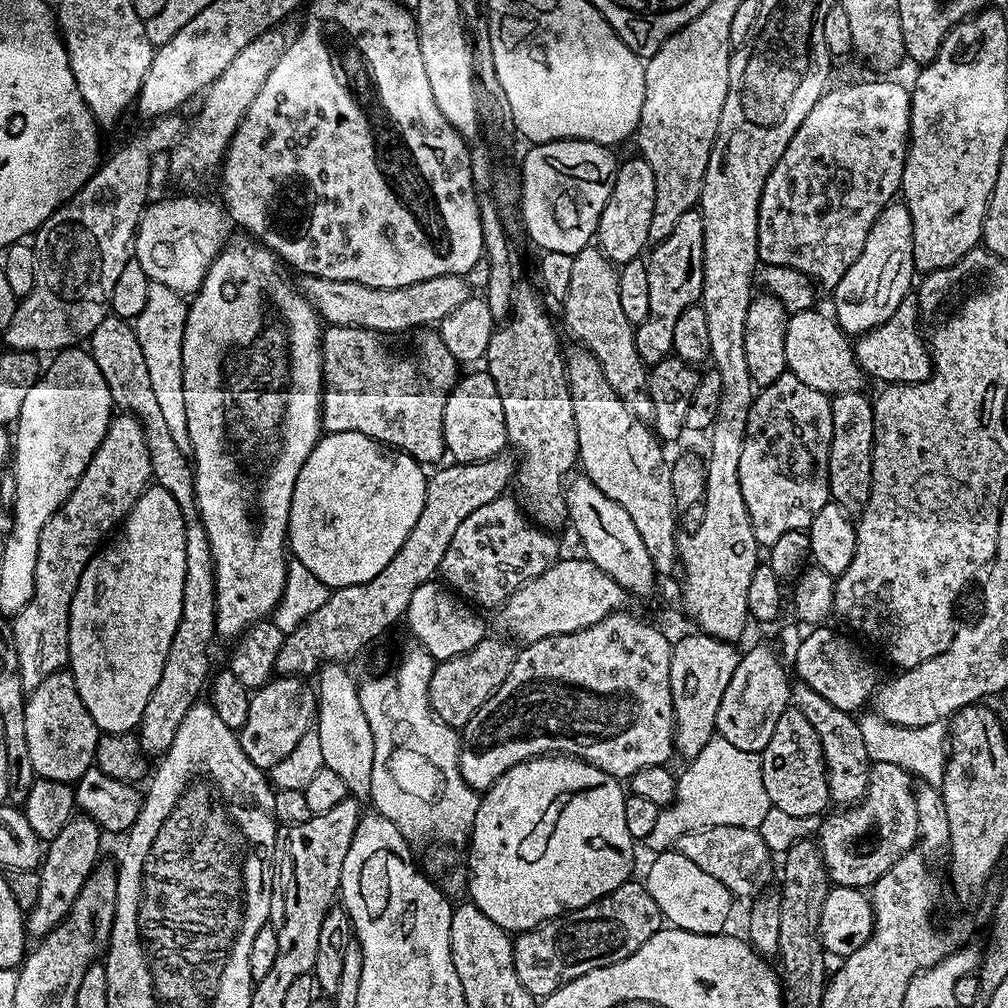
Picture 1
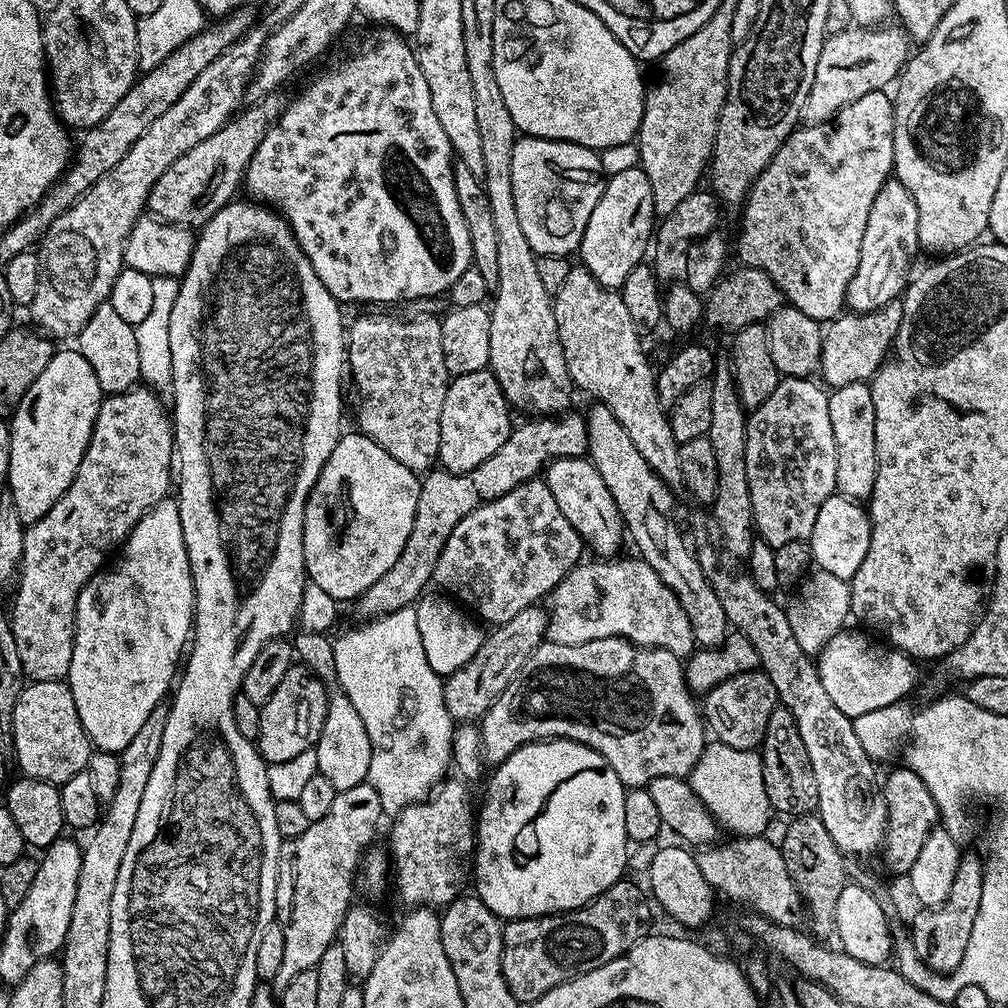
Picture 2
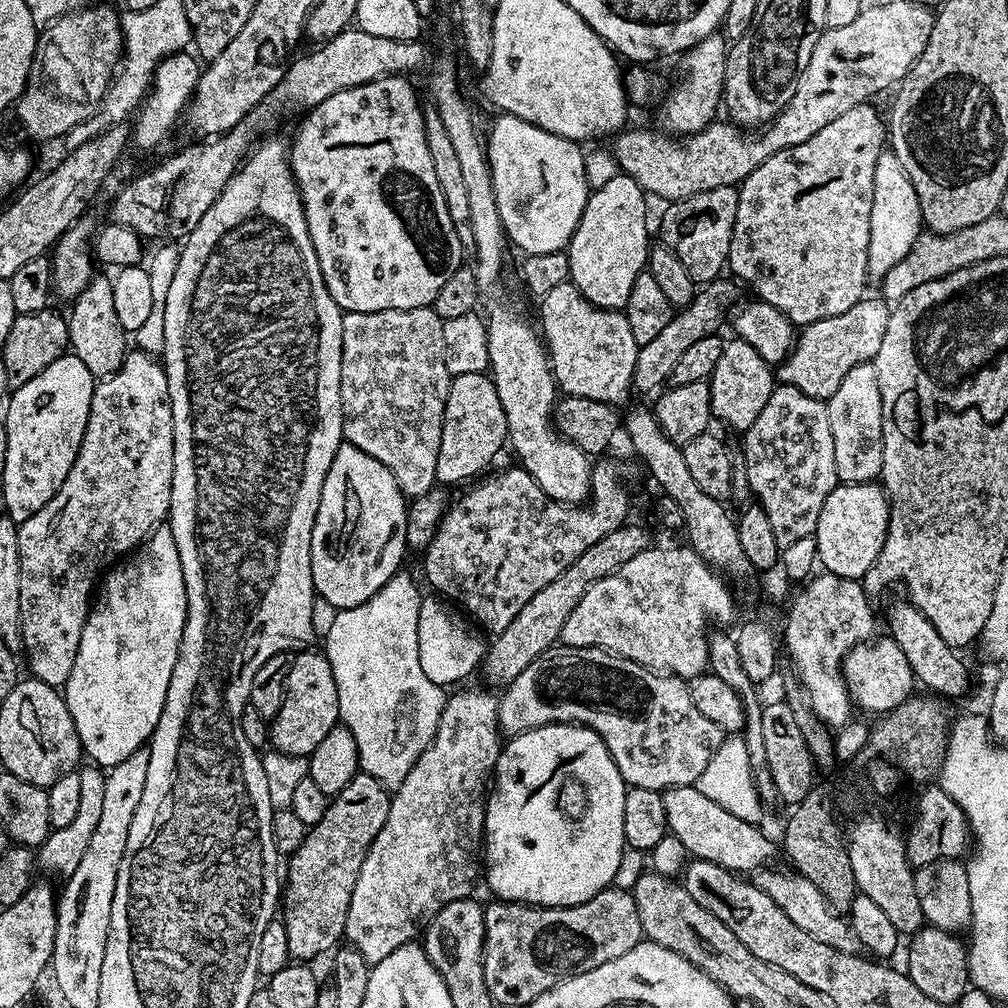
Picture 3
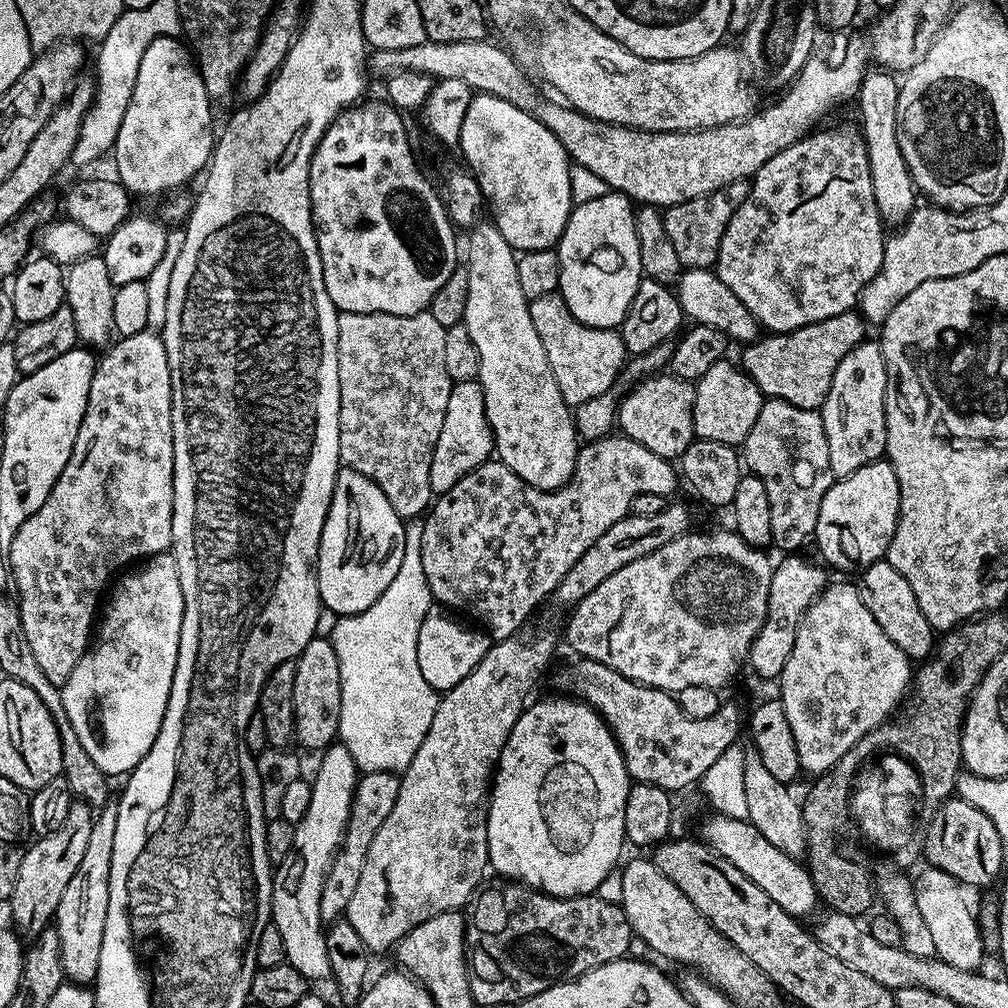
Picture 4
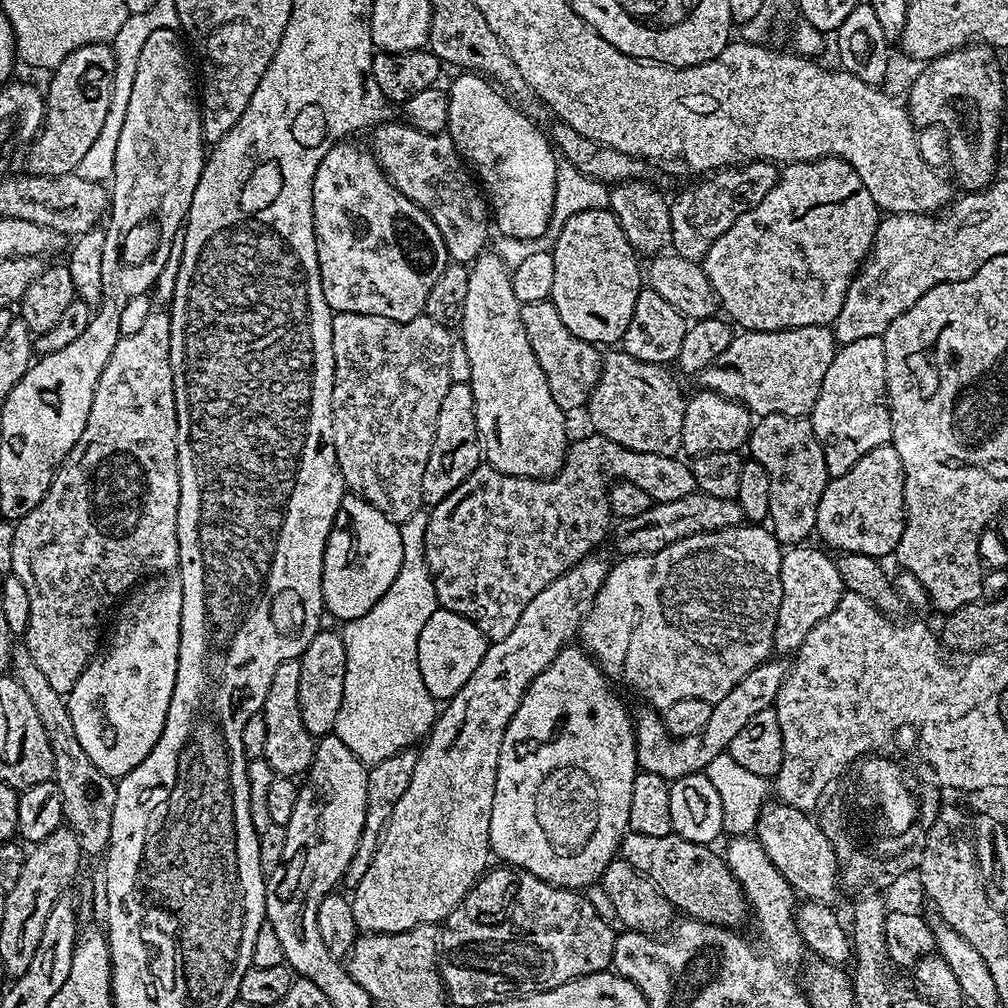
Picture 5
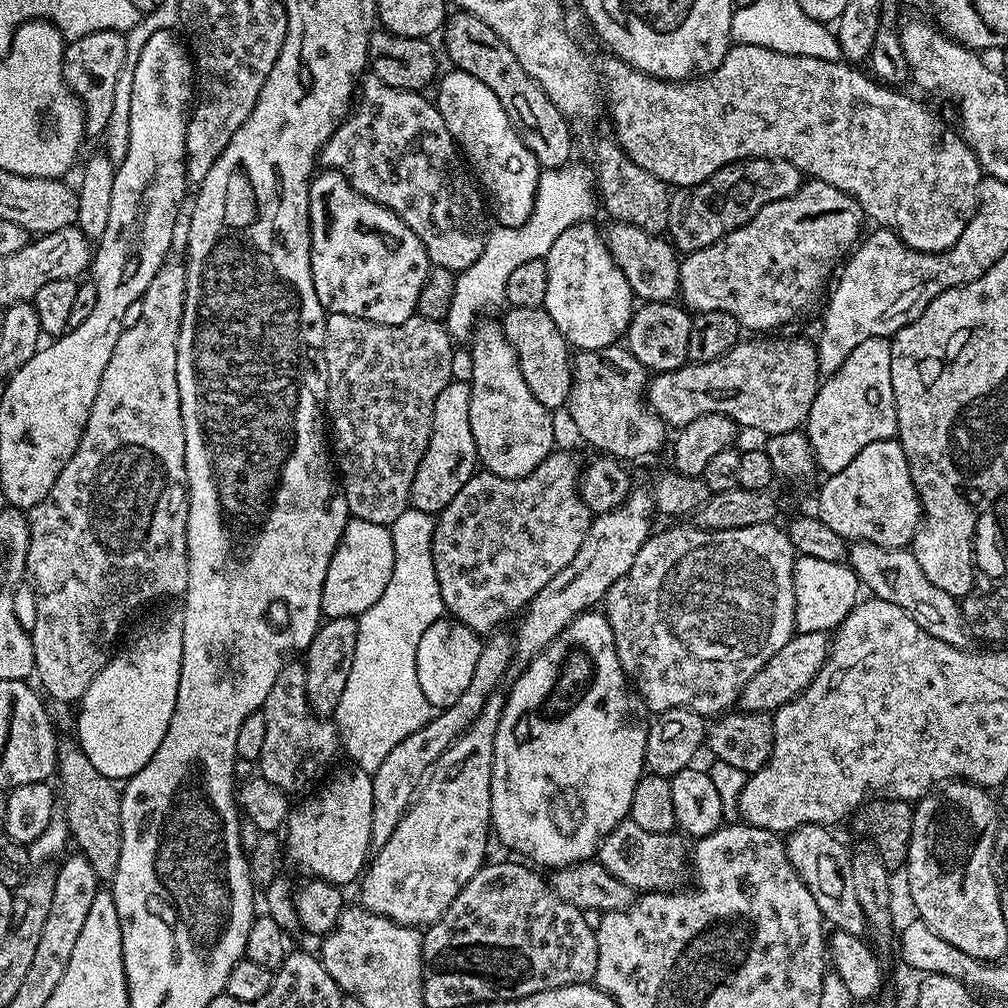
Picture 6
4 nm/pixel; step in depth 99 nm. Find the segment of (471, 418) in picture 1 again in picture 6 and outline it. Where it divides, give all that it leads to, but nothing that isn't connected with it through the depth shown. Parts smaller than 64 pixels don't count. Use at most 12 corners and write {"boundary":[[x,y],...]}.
{"boundary":[[469,381],[434,402],[411,507],[439,514],[477,471]]}

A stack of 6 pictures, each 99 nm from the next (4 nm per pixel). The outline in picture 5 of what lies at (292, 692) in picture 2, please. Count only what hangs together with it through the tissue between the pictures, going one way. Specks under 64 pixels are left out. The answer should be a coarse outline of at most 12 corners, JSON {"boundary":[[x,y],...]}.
{"boundary":[[321,630],[298,658],[302,726],[335,733],[346,646]]}

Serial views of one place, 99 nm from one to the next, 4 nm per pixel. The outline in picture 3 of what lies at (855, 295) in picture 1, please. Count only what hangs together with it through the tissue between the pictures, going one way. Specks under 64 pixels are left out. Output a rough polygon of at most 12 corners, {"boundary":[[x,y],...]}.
{"boundary":[[886,150],[874,166],[868,279],[920,237],[918,194]]}

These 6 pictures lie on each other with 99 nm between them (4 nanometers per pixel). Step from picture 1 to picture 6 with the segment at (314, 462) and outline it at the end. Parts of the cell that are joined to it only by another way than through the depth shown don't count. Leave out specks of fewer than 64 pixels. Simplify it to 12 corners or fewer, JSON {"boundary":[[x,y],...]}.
{"boundary":[[349,519],[326,570],[321,613],[370,610],[390,574],[383,524]]}

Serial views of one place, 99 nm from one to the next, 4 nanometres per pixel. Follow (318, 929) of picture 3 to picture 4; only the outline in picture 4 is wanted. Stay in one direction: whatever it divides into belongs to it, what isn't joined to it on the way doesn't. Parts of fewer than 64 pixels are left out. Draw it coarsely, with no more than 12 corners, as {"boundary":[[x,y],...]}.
{"boundary":[[365,772],[350,797],[340,848],[326,869],[321,921],[354,898],[378,826],[394,810],[400,776]]}

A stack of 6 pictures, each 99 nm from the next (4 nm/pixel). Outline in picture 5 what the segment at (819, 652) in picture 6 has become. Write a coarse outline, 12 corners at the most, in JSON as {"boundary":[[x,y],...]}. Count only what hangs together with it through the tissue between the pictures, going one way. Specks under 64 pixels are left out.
{"boundary":[[760,664],[712,705],[698,734],[661,713],[634,720],[636,762],[666,781],[702,772],[738,730],[773,707],[789,665]]}

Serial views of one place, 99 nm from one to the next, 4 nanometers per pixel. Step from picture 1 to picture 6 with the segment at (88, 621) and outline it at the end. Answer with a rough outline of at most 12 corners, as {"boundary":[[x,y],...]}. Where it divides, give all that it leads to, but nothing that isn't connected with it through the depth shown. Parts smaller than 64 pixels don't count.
{"boundary":[[183,611],[154,617],[78,701],[75,739],[106,779],[162,746]]}

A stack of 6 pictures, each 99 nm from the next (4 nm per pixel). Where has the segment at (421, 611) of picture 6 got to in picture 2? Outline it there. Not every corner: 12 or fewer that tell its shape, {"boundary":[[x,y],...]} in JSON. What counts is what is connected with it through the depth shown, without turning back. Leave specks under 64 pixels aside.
{"boundary":[[415,607],[333,641],[381,813],[449,775],[454,721]]}

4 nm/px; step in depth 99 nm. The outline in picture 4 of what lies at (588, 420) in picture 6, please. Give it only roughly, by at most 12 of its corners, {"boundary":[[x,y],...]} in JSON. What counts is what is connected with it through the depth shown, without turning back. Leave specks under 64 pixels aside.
{"boundary":[[653,374],[618,404],[618,428],[675,461],[690,446],[696,386]]}

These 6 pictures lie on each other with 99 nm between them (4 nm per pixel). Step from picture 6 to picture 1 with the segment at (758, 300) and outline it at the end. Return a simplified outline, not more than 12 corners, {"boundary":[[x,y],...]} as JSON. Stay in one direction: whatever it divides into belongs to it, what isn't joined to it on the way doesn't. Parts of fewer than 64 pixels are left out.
{"boundary":[[829,87],[766,178],[758,254],[835,290],[900,192],[912,93]]}

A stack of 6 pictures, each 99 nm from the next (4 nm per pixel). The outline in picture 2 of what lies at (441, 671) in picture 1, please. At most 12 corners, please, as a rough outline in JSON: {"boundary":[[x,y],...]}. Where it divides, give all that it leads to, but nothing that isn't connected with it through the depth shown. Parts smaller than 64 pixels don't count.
{"boundary":[[533,606],[487,633],[444,681],[456,722],[476,722],[548,635]]}

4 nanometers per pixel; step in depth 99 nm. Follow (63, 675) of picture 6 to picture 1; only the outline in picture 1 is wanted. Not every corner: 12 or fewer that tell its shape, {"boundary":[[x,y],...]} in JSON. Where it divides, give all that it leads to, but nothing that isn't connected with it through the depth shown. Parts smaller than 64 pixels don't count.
{"boundary":[[113,415],[42,526],[34,598],[10,620],[26,690],[68,664],[82,570],[150,486],[133,416]]}

